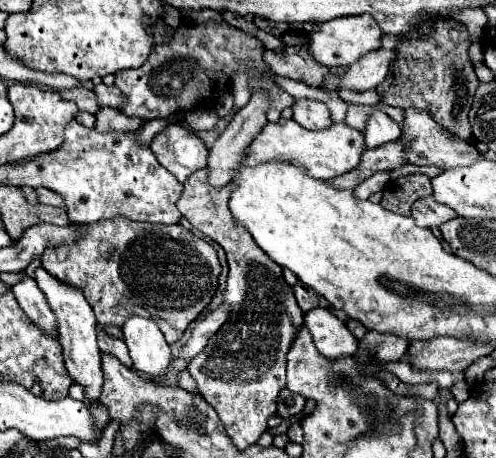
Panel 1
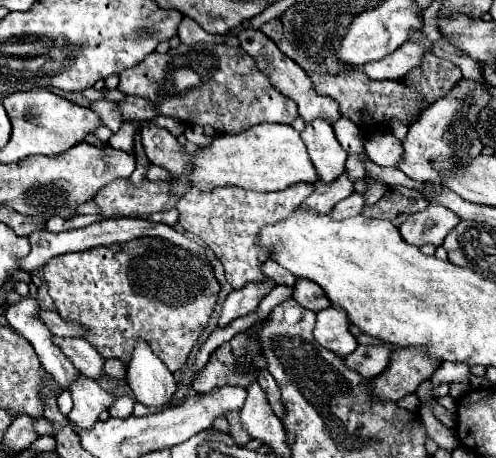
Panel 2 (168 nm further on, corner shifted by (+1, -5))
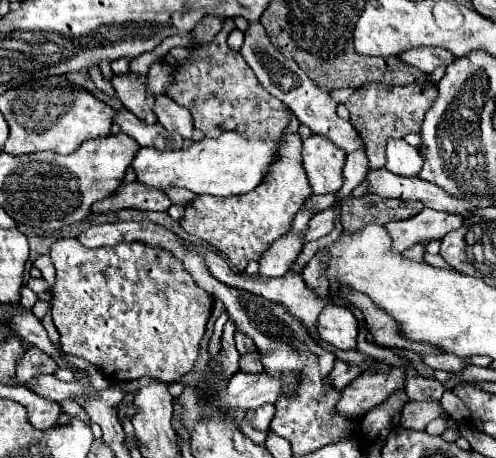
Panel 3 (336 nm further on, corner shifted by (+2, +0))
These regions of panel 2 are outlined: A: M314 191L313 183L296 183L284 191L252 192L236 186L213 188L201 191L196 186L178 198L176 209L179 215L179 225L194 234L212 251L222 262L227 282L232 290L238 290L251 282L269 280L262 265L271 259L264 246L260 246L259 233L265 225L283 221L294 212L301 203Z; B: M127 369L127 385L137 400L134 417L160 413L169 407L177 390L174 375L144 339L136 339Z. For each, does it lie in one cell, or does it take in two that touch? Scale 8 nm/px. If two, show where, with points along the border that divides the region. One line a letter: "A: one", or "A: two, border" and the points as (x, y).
A: one
B: two, border (137, 401), (153, 406), (168, 405)

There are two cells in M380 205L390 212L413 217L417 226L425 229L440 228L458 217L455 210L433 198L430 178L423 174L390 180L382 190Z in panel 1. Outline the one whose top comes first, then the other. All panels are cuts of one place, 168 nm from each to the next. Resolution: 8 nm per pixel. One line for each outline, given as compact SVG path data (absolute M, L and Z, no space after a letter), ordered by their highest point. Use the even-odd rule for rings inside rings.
M423 174L402 176L390 180L382 190L380 205L390 212L410 216L416 200L432 195L430 178Z
M432 195L416 200L410 210L410 216L417 226L425 229L440 228L441 225L458 217L455 210L439 204Z

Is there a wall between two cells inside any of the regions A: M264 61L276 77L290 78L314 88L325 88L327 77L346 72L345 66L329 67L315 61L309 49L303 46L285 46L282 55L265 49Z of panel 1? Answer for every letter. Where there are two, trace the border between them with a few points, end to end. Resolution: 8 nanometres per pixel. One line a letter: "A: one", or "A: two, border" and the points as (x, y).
A: one

